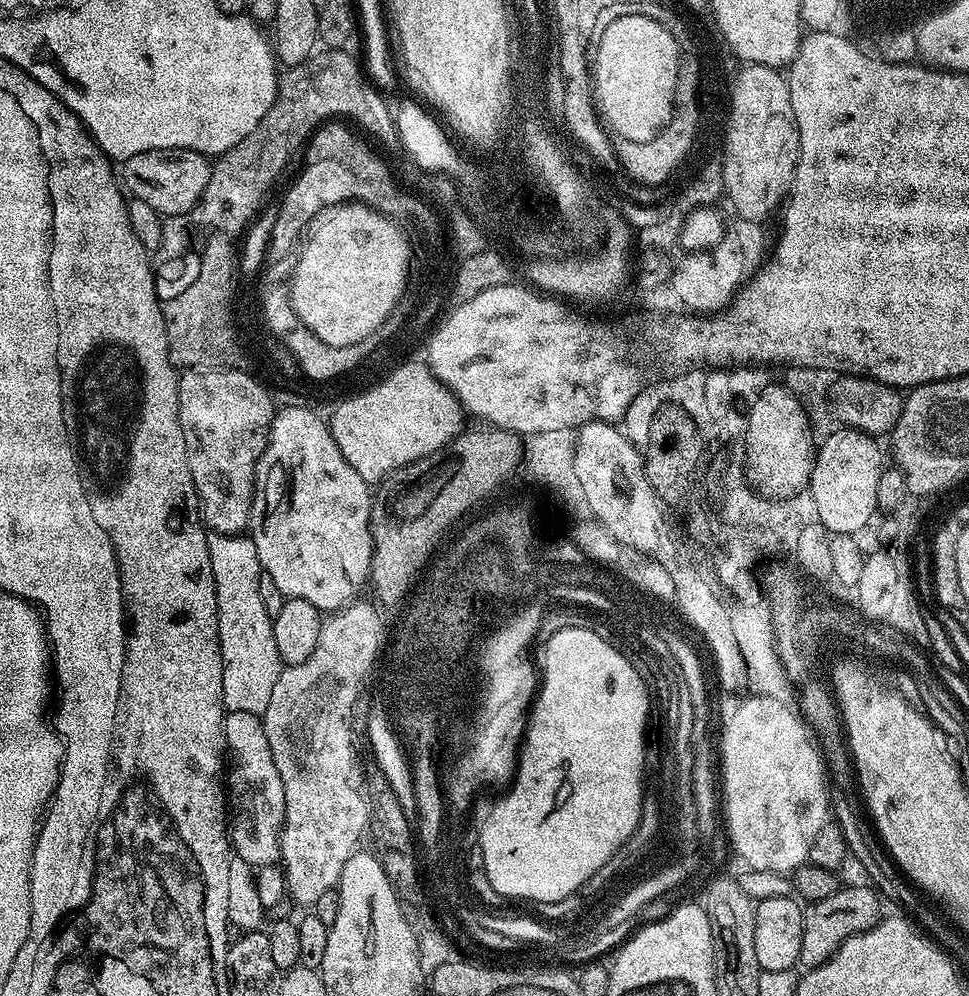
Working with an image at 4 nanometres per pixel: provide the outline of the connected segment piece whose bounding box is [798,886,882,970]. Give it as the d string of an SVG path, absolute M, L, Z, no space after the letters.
M842 886L839 890L830 894L825 900L814 901L804 908L804 925L802 926L802 950L800 951L799 967L804 970L811 970L822 966L832 957L833 952L840 946L840 942L847 936L854 936L858 932L864 932L880 923L882 909L880 910L881 897L871 886L865 888L848 888Z

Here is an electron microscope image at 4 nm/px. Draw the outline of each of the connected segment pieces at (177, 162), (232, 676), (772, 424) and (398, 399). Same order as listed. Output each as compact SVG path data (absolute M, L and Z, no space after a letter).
M167 148L166 150L150 150L142 154L134 154L134 158L123 161L124 176L122 172L122 184L129 193L137 200L154 206L154 210L161 217L181 216L188 212L200 201L200 195L206 190L206 182L210 182L212 164L209 157L198 154L194 150L182 150L181 148Z
M209 531L208 549L218 598L224 707L228 712L263 717L266 706L270 706L274 682L280 677L282 661L274 642L272 616L266 614L266 606L262 606L262 597L258 594L262 569L256 547L247 535L227 536Z
M777 382L760 392L750 411L748 443L746 451L752 461L747 461L747 475L761 495L784 502L787 496L796 496L812 483L814 444L808 441L812 428L804 413L801 397L783 383Z
M412 365L401 367L383 386L369 390L351 403L335 405L331 411L332 438L342 458L369 482L383 481L397 468L434 454L466 428L466 413L459 400L428 380L425 369Z

